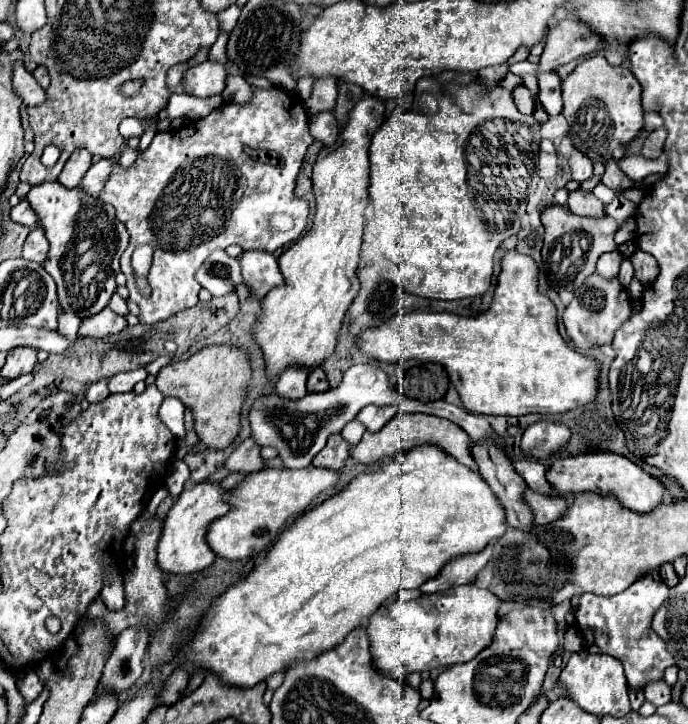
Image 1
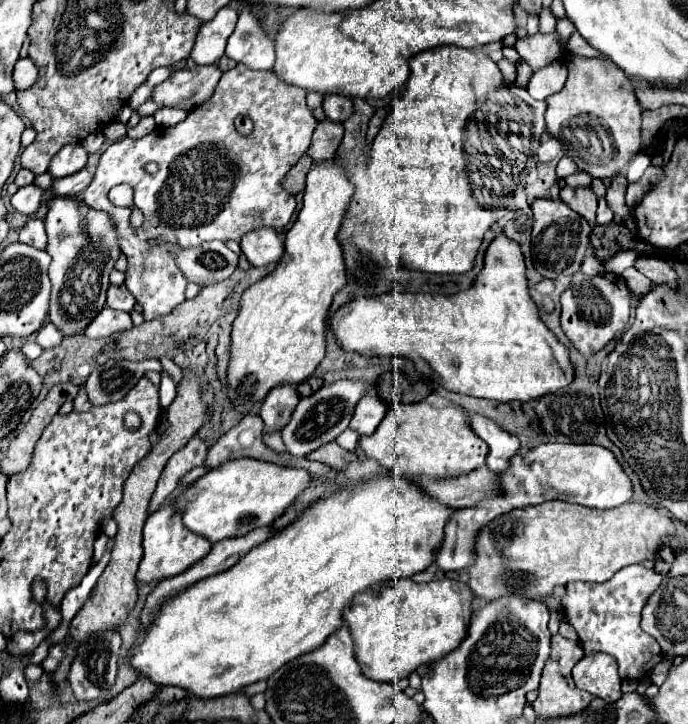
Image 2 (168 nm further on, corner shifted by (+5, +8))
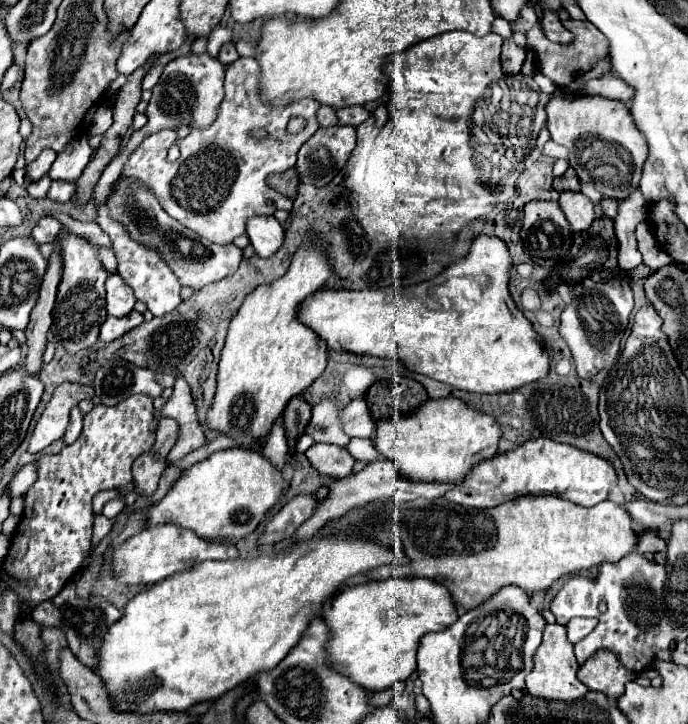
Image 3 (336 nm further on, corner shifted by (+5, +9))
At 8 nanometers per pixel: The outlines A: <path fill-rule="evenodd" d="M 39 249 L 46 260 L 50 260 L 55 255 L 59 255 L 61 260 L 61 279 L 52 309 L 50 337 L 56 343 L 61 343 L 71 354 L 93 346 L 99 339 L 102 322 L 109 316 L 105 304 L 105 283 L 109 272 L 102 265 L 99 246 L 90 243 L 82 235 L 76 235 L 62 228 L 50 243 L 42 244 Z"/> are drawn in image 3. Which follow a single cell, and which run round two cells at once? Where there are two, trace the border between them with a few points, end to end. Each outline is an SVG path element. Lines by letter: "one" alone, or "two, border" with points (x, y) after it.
A: one

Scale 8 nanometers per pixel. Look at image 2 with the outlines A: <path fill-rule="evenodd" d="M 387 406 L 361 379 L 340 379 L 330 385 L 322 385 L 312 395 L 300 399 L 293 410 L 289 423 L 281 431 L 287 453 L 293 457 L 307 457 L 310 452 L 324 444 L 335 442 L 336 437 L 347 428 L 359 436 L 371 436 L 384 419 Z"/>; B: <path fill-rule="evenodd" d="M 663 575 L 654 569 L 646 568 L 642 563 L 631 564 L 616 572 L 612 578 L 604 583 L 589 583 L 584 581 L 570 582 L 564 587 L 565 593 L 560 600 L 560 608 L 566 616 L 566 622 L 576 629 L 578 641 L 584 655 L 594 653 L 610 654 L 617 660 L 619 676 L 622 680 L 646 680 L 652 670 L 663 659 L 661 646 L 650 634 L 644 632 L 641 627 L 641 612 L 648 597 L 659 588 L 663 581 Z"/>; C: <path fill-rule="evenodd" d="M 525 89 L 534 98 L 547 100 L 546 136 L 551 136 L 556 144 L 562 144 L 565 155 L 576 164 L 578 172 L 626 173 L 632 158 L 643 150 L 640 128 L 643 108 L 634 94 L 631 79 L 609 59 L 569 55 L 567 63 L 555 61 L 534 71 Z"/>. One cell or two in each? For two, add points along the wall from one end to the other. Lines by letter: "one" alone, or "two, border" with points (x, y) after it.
A: two, border (369, 391), (354, 406), (347, 425), (348, 427)
B: one
C: two, border (565, 63), (566, 80), (564, 85), (547, 99)

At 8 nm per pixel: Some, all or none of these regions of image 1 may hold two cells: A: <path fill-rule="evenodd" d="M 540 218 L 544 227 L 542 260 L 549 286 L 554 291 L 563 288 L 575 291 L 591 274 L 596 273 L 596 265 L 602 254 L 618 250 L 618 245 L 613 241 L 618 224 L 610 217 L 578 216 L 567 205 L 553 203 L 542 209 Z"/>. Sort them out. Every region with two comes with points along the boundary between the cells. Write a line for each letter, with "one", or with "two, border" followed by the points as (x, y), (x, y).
A: one

